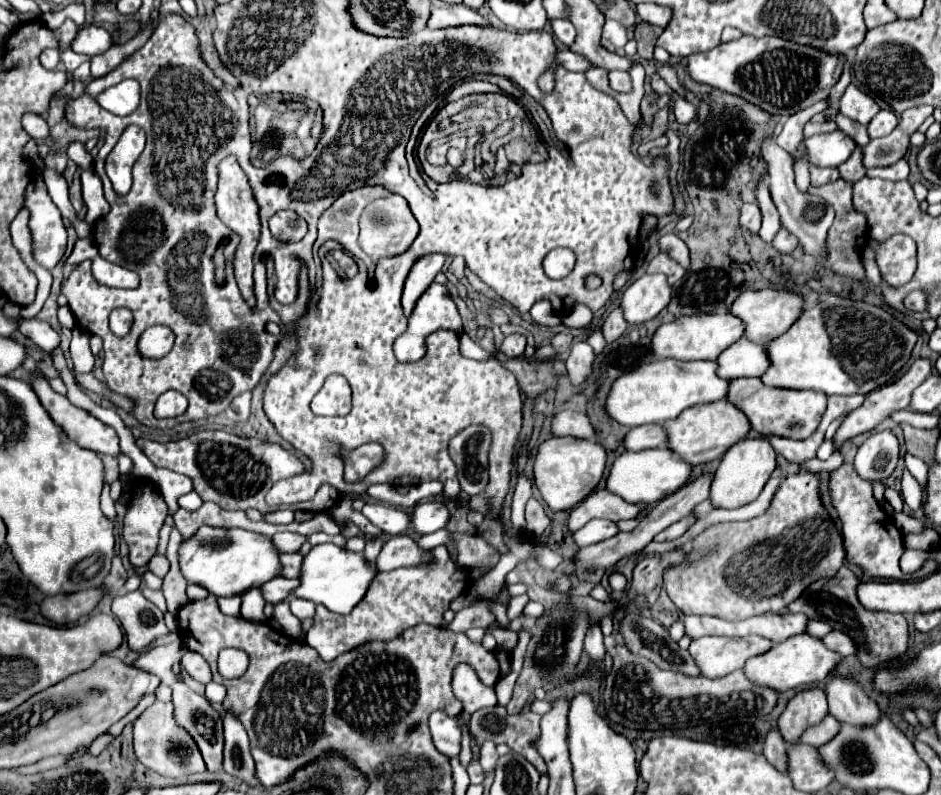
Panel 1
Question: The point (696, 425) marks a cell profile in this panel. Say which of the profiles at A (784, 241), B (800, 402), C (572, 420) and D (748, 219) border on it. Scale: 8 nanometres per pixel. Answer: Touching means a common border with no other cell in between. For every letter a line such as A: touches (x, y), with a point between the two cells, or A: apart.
A: apart
B: touches (739, 410)
C: apart
D: apart

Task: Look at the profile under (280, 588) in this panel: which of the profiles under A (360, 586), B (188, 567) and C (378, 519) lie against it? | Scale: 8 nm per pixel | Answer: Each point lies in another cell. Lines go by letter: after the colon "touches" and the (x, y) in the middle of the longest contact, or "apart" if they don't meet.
A: touches (294, 588)
B: touches (269, 580)
C: apart

